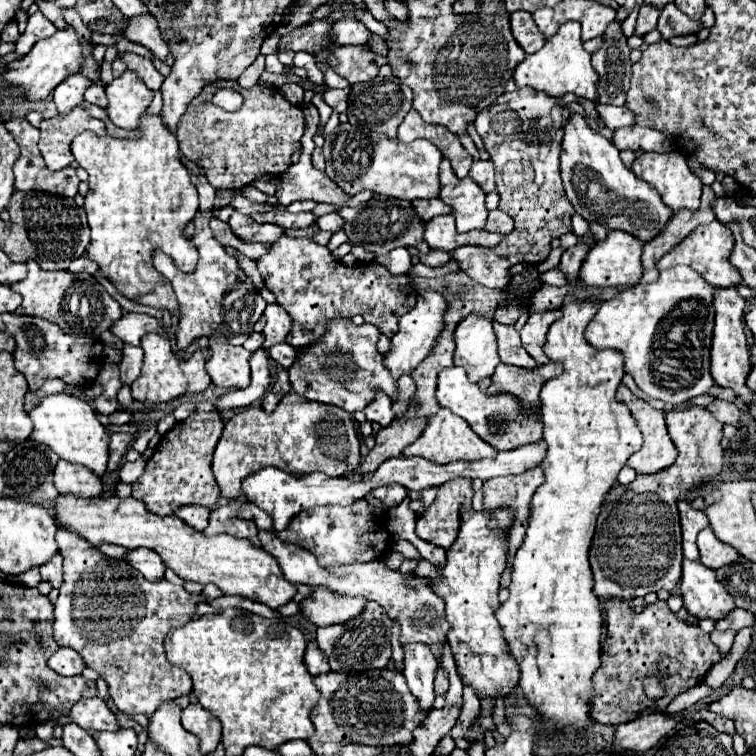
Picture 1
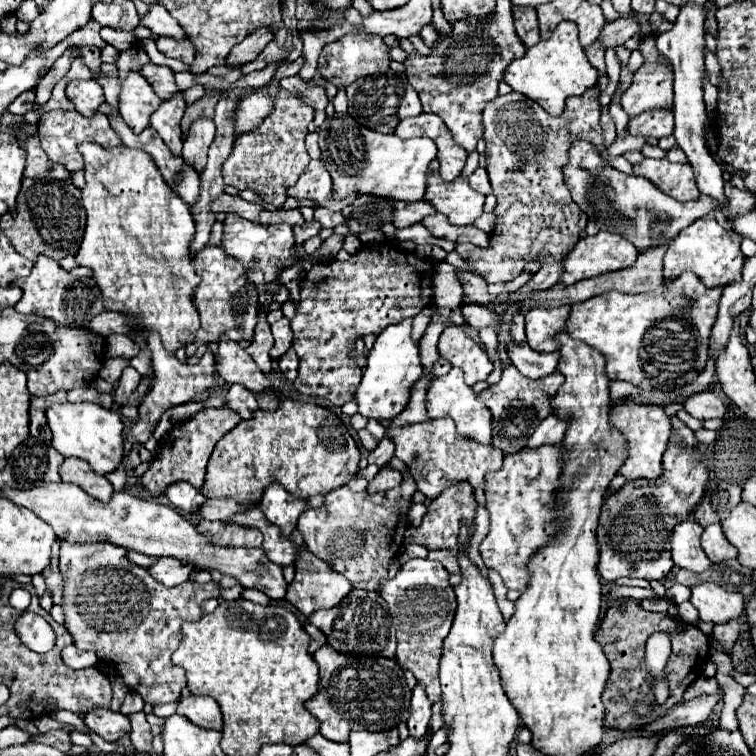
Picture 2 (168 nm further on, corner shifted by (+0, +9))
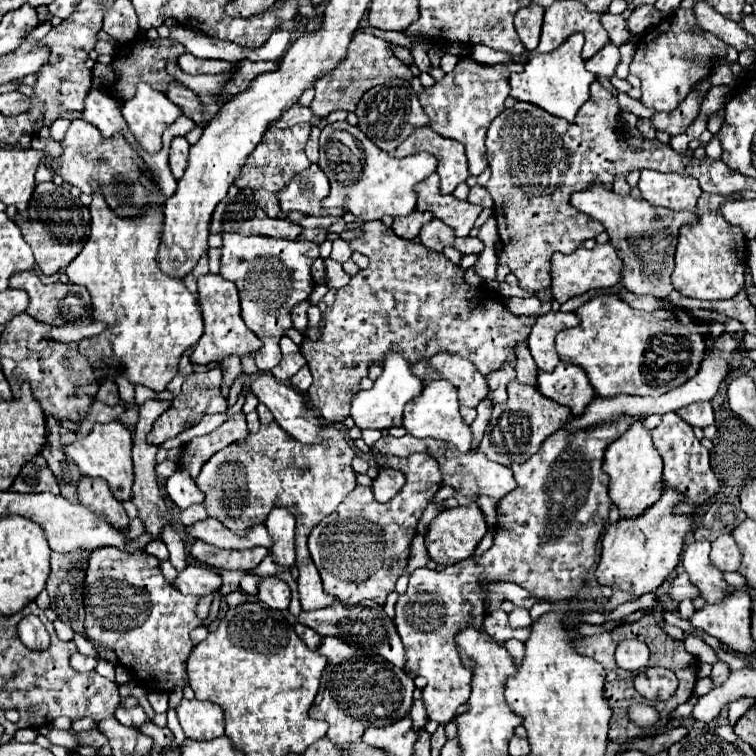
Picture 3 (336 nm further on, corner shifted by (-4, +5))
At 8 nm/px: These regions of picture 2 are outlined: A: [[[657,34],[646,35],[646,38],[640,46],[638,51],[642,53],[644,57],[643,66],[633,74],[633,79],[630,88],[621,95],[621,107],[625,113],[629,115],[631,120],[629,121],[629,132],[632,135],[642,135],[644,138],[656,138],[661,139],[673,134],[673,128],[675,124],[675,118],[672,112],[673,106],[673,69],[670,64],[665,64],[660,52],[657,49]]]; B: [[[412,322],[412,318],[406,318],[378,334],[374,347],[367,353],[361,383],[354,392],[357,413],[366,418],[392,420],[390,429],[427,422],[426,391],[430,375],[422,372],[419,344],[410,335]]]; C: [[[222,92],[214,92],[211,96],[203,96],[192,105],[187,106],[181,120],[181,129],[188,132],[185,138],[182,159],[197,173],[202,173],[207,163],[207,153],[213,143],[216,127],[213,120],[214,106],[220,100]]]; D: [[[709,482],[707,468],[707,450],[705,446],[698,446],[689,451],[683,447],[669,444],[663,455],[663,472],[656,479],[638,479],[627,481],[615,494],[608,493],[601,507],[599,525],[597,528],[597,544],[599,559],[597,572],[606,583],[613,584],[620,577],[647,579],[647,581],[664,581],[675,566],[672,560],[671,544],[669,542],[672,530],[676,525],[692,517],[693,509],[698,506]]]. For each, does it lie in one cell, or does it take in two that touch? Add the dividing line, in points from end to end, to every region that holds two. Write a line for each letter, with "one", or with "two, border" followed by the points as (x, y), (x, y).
A: two, border (670, 109), (667, 107), (652, 108), (644, 110), (631, 118)
B: two, border (423, 374), (411, 387), (407, 405), (390, 419)
C: two, border (212, 118), (198, 117), (188, 127), (187, 131)
D: one

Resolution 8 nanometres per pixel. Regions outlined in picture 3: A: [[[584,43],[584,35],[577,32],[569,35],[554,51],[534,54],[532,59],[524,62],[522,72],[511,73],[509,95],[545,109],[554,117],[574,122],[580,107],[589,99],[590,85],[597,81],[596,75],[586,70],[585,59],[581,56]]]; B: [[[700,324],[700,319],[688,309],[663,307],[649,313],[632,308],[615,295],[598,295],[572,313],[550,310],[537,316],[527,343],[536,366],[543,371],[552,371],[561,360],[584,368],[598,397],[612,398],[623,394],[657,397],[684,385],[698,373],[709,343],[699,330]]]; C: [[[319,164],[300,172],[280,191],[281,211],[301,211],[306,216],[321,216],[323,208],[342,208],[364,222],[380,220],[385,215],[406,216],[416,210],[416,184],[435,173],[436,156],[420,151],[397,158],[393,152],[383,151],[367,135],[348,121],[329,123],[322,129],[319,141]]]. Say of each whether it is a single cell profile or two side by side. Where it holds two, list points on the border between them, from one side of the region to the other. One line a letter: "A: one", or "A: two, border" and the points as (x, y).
A: one
B: two, border (574, 312), (578, 323), (564, 328), (554, 340), (556, 354), (561, 359)
C: two, border (319, 164), (318, 166), (327, 177), (330, 188), (320, 203), (322, 208)

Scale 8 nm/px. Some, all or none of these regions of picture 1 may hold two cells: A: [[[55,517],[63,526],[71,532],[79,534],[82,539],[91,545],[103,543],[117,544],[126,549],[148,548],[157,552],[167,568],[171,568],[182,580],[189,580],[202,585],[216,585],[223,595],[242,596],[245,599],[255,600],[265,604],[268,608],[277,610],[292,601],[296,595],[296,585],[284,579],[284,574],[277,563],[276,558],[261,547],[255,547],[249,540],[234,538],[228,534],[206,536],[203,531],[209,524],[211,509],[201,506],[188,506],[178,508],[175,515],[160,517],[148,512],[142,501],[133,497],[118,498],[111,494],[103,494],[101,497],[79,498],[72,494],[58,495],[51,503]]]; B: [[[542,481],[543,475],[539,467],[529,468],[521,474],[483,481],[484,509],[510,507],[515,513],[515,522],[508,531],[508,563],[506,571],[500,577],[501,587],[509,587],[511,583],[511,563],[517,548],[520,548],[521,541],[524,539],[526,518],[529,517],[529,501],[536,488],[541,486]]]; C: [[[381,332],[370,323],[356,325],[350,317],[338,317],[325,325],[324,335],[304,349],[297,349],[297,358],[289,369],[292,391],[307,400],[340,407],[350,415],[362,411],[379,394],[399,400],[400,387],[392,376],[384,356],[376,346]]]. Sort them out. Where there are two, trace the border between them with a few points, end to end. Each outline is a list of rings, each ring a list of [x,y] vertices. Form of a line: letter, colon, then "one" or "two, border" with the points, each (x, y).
A: two, border (175, 514), (187, 525), (202, 532)
B: one
C: one

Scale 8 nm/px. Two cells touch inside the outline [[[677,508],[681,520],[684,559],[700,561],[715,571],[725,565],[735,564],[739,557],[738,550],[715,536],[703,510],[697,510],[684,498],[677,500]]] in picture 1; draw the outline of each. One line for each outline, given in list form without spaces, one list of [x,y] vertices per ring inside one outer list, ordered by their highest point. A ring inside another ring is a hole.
[[[681,498],[677,500],[681,520],[682,549],[684,559],[699,561],[697,535],[703,528],[709,527],[708,517],[703,510],[697,510],[691,502]]]
[[[710,527],[703,528],[697,535],[699,561],[717,571],[725,565],[733,565],[739,557],[736,548],[721,542]]]

